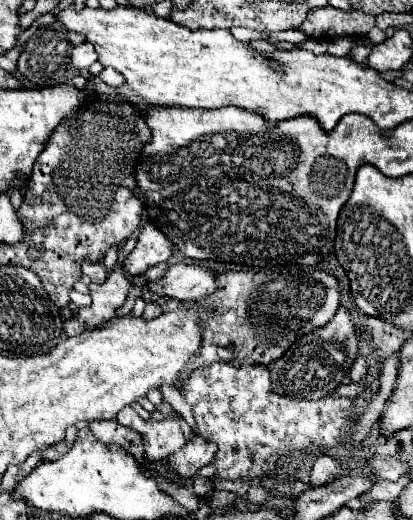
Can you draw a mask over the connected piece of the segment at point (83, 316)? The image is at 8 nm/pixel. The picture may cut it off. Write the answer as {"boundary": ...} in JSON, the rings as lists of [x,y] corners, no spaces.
{"boundary":[[[120,267],[108,275],[104,285],[90,283],[92,305],[74,311],[72,319],[64,321],[64,331],[68,335],[70,335],[70,331],[74,333],[74,327],[80,327],[80,323],[84,327],[106,325],[114,317],[116,309],[126,301],[130,289],[132,289],[132,279],[124,277]]]}

